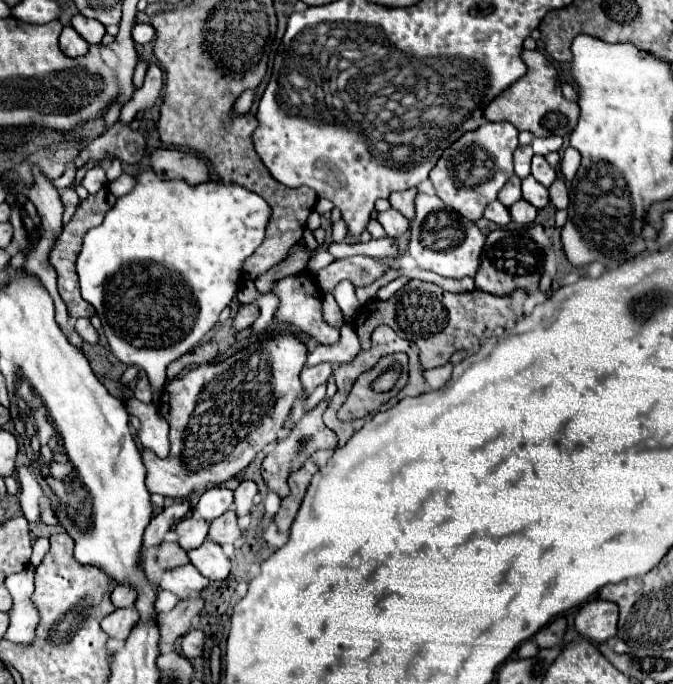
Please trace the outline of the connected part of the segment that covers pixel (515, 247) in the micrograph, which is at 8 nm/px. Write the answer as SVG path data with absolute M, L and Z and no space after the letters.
M528 225L528 227L502 227L492 231L486 237L486 245L480 255L480 267L474 277L476 289L496 293L496 295L508 295L514 289L528 289L534 291L538 287L540 271L536 263L544 263L544 249L548 251L550 239L544 233L542 225Z

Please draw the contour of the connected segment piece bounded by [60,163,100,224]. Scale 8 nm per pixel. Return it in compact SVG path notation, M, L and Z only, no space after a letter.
M88 163L86 167L82 167L78 173L76 173L76 179L74 179L74 183L70 185L70 187L66 187L66 189L62 189L60 191L60 197L62 197L62 203L64 203L64 213L63 213L63 224L67 224L74 213L76 213L76 209L78 209L78 205L80 205L80 197L76 195L76 187L82 183L82 177L84 177L84 169L90 169L90 167L94 167L94 165L100 165L100 163Z

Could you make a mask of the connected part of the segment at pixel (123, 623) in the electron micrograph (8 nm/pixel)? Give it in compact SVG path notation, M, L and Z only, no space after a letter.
M126 607L126 609L116 609L114 613L106 615L102 619L102 629L116 639L126 639L128 633L132 631L132 627L140 621L140 615L134 607Z

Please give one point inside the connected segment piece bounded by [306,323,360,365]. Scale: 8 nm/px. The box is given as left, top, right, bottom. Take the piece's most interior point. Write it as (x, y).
(347, 348)

